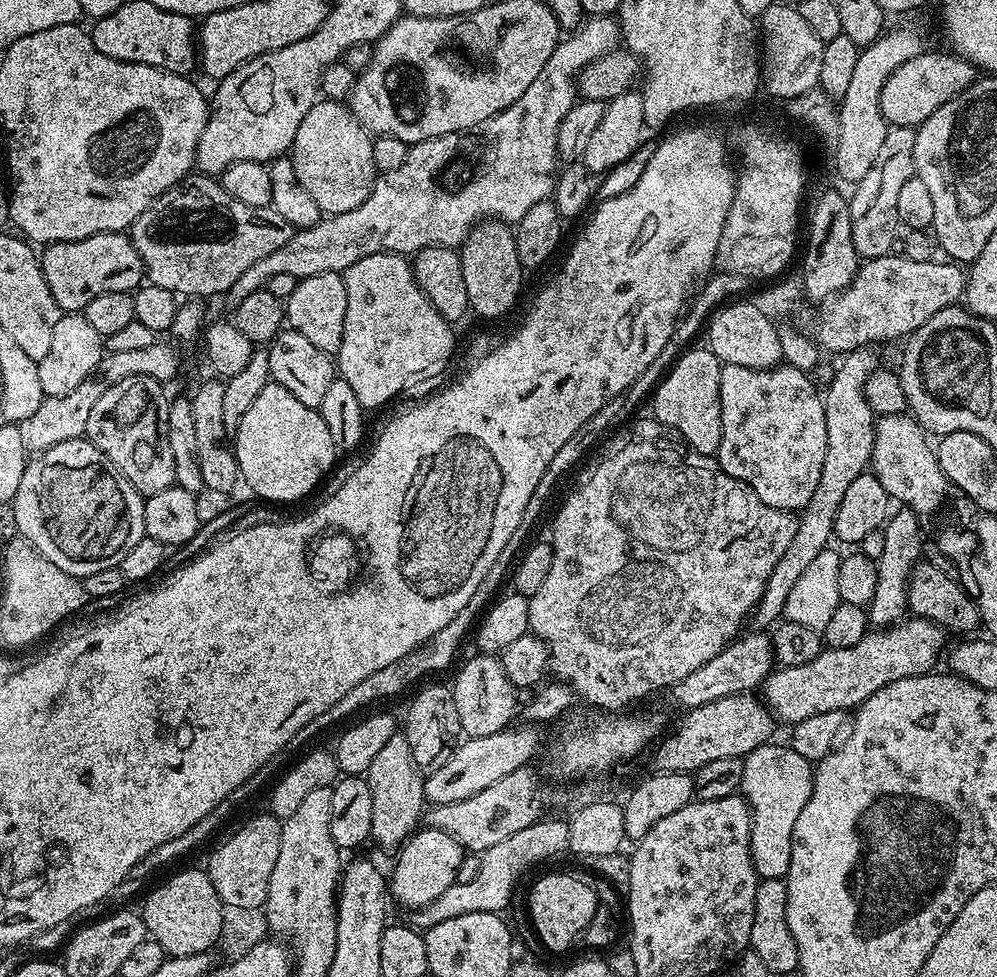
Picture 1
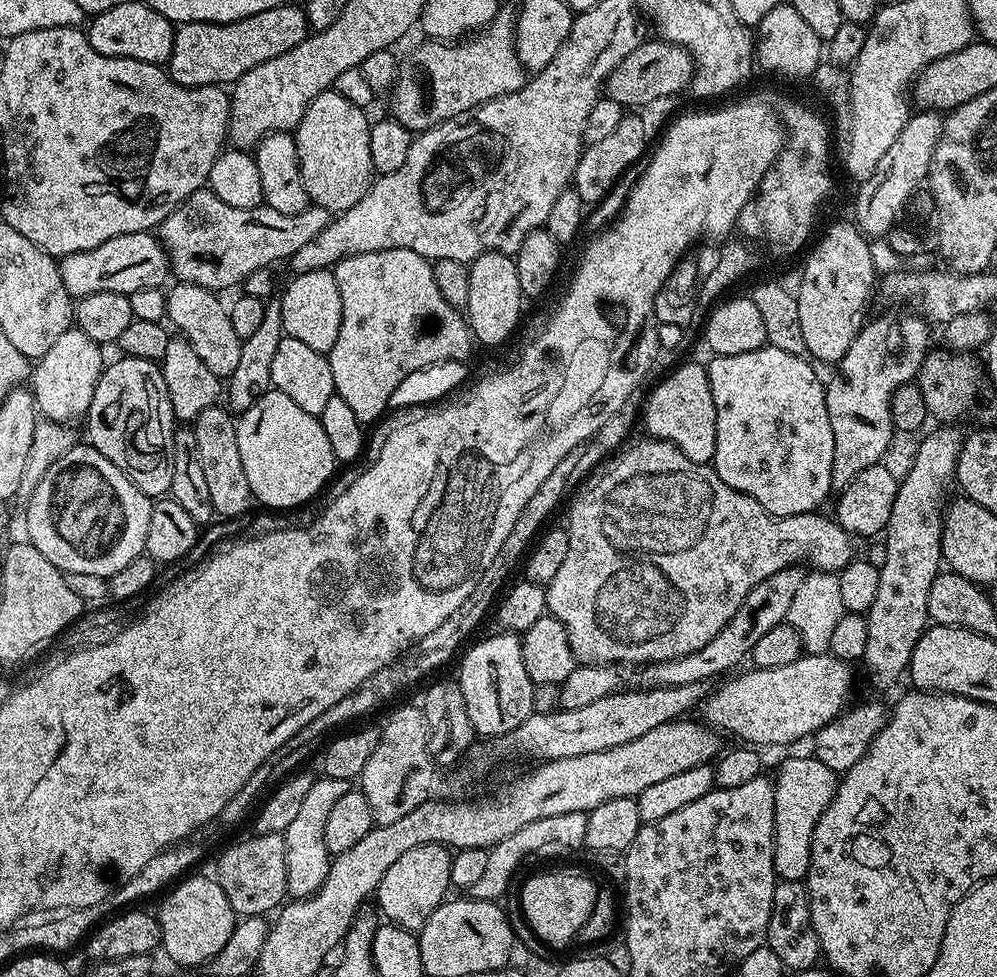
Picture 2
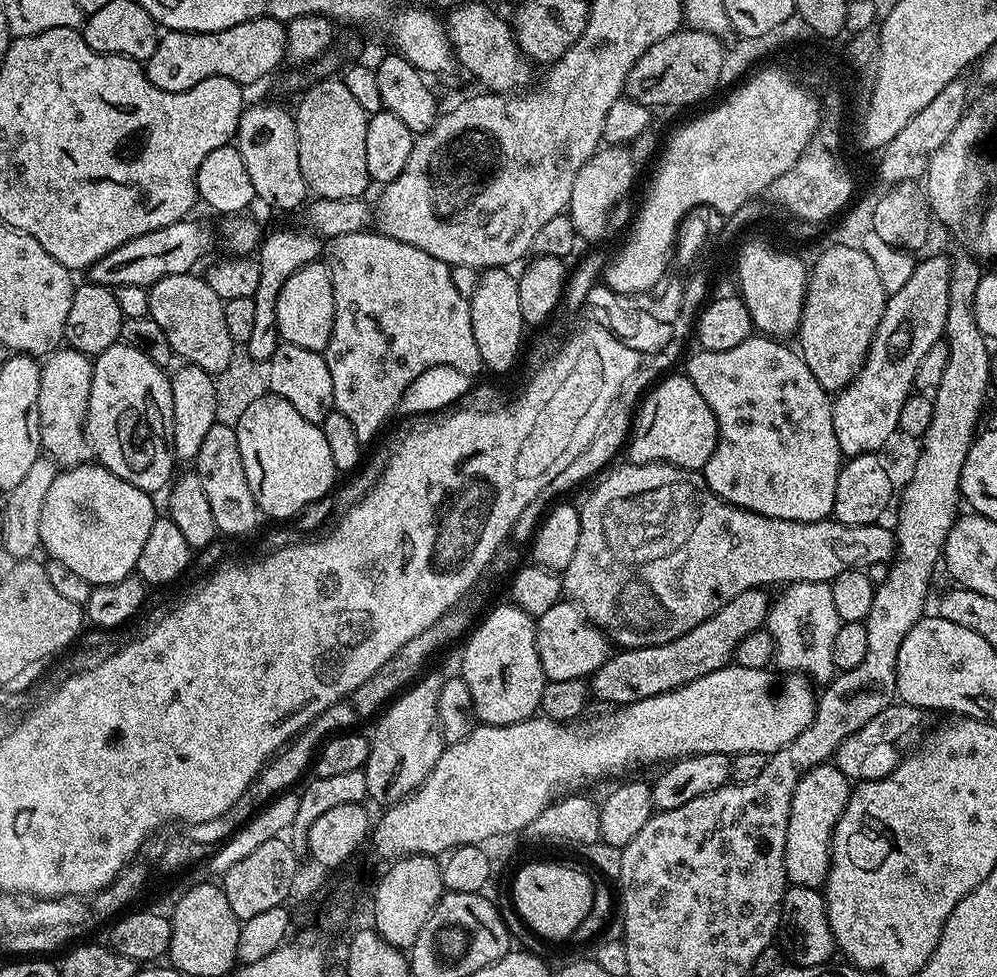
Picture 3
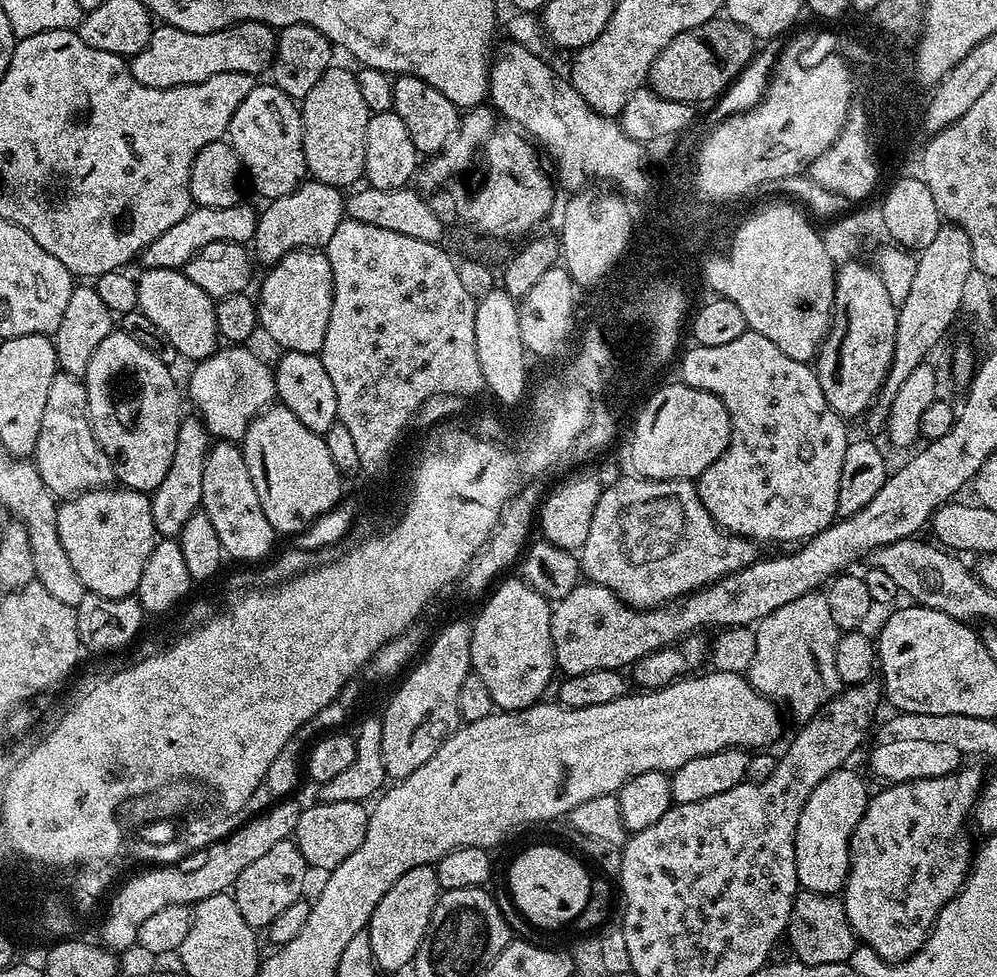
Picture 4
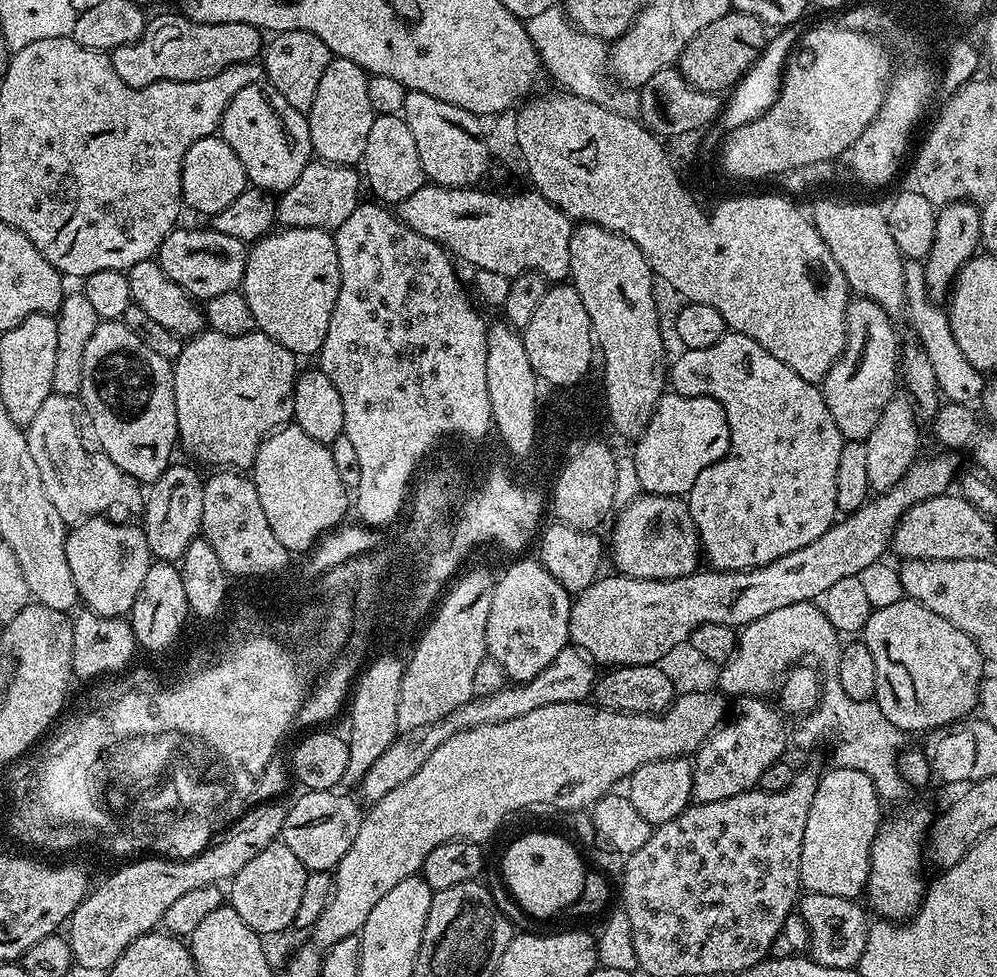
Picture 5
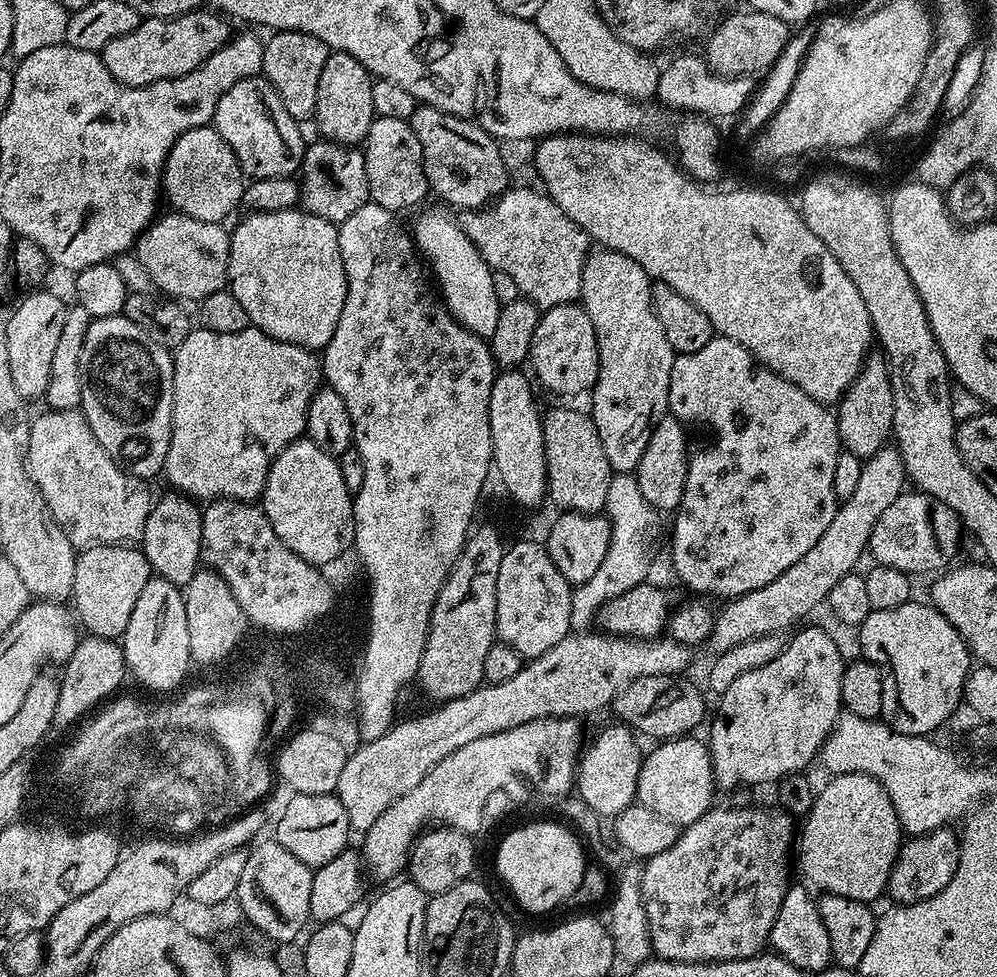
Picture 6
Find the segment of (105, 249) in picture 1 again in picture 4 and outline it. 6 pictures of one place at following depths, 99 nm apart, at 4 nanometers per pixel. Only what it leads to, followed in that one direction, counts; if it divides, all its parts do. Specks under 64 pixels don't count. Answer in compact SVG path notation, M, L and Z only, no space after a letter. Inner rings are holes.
M241 202L234 206L222 206L221 208L193 207L187 212L182 222L170 226L166 234L160 234L146 246L142 253L144 268L178 268L183 269L198 250L210 246L210 242L234 242L245 246L251 245L254 238L254 230L258 226L258 212L251 208L247 202Z

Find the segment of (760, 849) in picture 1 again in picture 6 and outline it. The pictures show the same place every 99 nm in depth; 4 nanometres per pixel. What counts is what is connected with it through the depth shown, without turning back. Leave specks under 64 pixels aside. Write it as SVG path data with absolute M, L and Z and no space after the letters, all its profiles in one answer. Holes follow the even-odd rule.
M861 772L832 776L829 781L817 791L816 801L802 820L804 833L798 836L800 868L807 883L813 889L821 888L821 893L873 902L885 895L888 875L900 853L902 829L894 802L874 777Z

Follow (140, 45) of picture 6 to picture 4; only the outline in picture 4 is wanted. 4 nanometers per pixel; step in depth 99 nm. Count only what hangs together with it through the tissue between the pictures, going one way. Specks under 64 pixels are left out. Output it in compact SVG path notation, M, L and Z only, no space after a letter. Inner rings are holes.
M243 20L241 24L232 24L229 28L214 30L210 34L194 34L169 24L161 23L153 27L150 42L137 56L131 57L130 67L134 78L142 82L142 86L151 88L177 88L187 84L206 82L214 74L250 74L259 77L260 72L267 73L272 66L272 59L276 57L277 33L268 24L257 20Z

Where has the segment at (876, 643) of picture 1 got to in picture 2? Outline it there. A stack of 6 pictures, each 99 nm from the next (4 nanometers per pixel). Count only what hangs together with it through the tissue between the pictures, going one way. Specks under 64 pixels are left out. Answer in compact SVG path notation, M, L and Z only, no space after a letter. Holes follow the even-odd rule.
M805 654L786 666L774 666L774 670L753 667L752 672L744 672L737 680L728 680L716 693L714 691L703 701L703 723L715 728L721 734L729 732L737 736L737 741L747 742L752 746L760 744L792 744L803 736L811 737L820 728L826 726L849 703L848 695L852 692L853 665L831 654Z

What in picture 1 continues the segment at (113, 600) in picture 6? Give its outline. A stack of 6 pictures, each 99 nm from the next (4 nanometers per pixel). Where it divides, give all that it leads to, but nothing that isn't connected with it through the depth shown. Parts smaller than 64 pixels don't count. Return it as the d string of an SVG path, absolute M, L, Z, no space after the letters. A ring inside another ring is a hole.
M81 438L58 442L56 446L50 446L50 450L33 455L24 467L18 494L10 505L17 533L50 558L58 570L83 578L98 570L119 568L122 558L130 554L133 546L138 546L144 536L144 501L142 493L120 473L114 462L110 462L110 458L89 440Z

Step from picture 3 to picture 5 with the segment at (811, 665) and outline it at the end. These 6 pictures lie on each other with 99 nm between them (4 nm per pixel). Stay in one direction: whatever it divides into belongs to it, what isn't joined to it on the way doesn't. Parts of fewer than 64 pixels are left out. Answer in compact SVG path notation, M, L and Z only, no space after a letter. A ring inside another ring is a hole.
M807 600L806 602L794 602L794 606L781 606L778 610L773 610L770 614L766 614L766 618L758 618L754 622L745 624L743 628L739 629L738 639L736 641L736 653L732 656L732 659L728 661L727 664L723 665L720 669L720 679L719 679L719 691L723 693L725 697L731 698L731 696L736 696L735 698L743 698L745 696L758 696L761 698L767 697L769 694L767 692L775 693L778 688L778 678L783 677L785 673L789 670L797 667L807 656L813 656L816 661L814 661L815 667L819 669L822 676L822 687L820 689L820 703L817 707L813 708L811 712L807 713L803 717L804 724L800 724L796 728L796 733L791 733L790 740L797 744L800 748L812 748L820 739L829 740L832 743L832 761L831 763L838 768L845 768L846 770L862 770L862 774L866 774L874 782L874 786L878 790L878 794L885 801L888 800L900 800L904 796L904 790L906 790L906 783L903 777L900 775L900 768L897 764L897 760L901 756L902 749L905 747L904 740L906 740L905 733L898 730L898 726L894 726L894 722L890 722L890 718L886 718L886 714L880 712L880 708L876 705L875 700L867 700L866 702L854 702L854 698L849 698L846 695L846 690L842 690L842 682L838 682L838 662L840 661L840 649L842 647L842 636L841 633L837 632L834 626L830 626L830 618L826 618L823 607L819 603Z

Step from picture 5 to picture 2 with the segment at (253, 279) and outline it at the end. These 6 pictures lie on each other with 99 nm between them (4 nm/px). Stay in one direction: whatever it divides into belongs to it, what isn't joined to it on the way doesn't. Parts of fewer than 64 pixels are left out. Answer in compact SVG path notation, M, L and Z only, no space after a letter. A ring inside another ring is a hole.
M319 268L293 275L291 278L293 280L284 288L284 297L279 297L278 300L282 310L284 335L298 338L298 342L303 342L305 346L327 354L334 346L334 342L338 342L338 326L342 326L342 294L338 294L336 273L326 268Z

